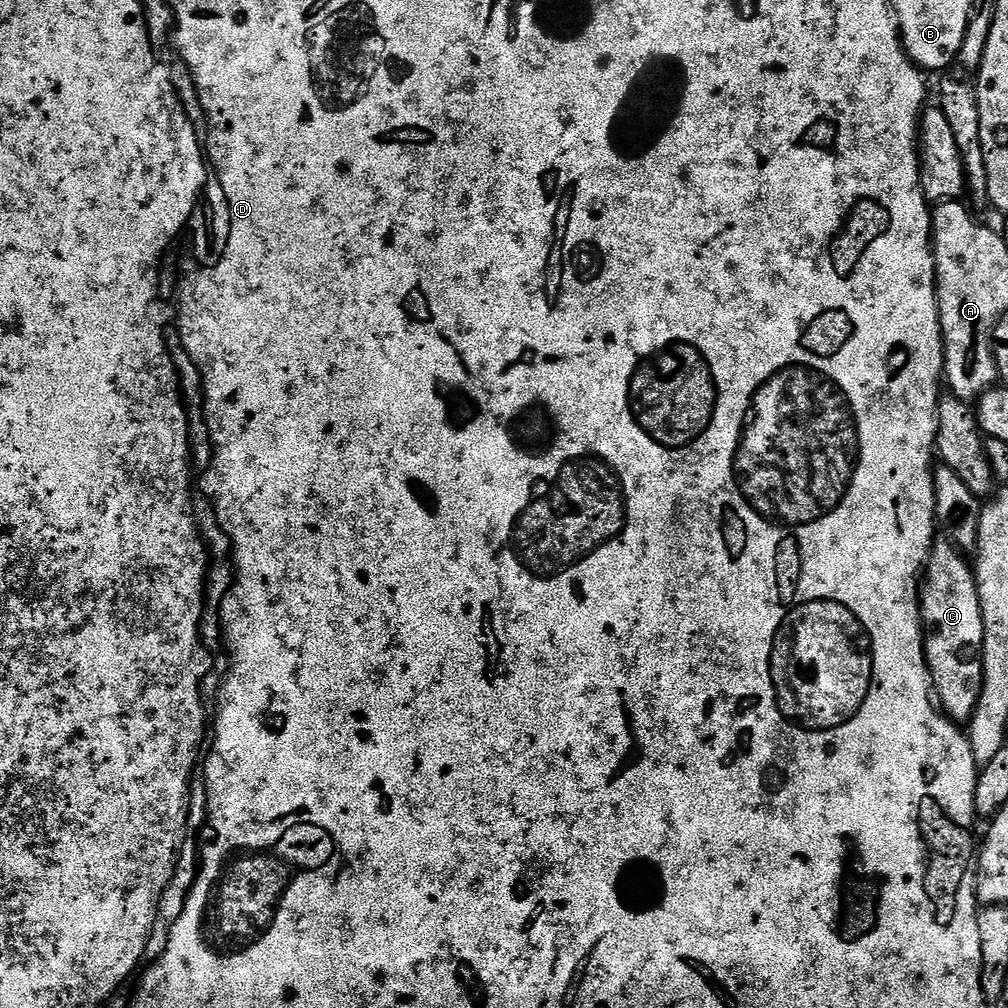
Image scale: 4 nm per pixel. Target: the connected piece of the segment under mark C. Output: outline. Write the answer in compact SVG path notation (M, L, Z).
M940 538L933 543L926 569L926 583L922 588L920 609L920 618L924 622L924 653L928 659L928 670L932 673L934 696L944 715L957 722L971 721L984 689L984 619L980 590L976 587L973 565L964 560L967 560L965 553L951 540Z

